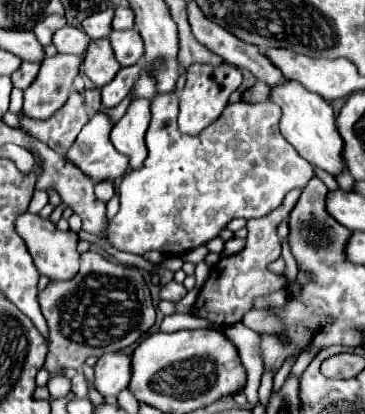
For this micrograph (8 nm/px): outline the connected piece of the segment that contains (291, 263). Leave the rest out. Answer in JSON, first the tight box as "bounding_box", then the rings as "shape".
{"bounding_box":[282,238,298,286],"shape":[[[284,238],[284,244],[282,244],[282,258],[284,258],[284,262],[286,262],[286,270],[284,270],[282,276],[286,278],[286,286],[290,286],[290,284],[296,282],[298,266],[296,266],[296,260],[292,258],[292,254],[290,254],[290,248],[288,248],[288,244],[286,244],[286,238]]]}

